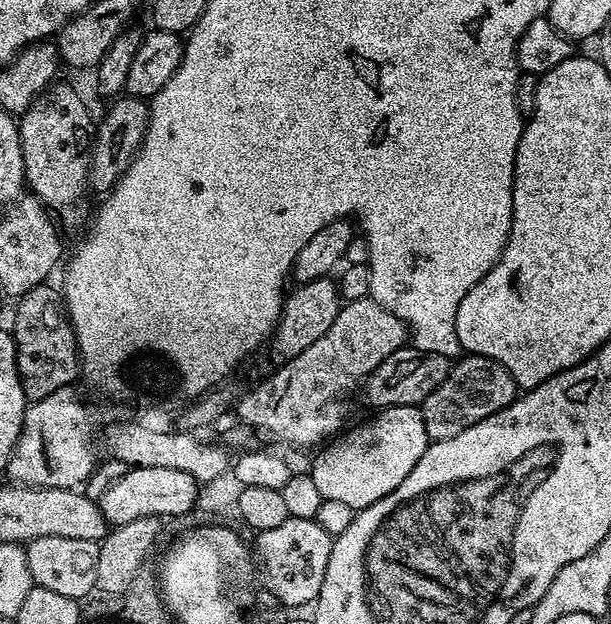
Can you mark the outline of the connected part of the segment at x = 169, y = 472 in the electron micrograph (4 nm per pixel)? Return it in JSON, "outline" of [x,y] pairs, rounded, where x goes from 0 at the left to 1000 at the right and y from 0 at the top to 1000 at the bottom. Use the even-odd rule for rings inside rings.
{"outline":[[[288,748],[208,750],[203,768],[183,774],[164,804],[169,832],[182,843],[216,838],[216,832],[242,827],[300,825],[324,804],[327,772]]]}

